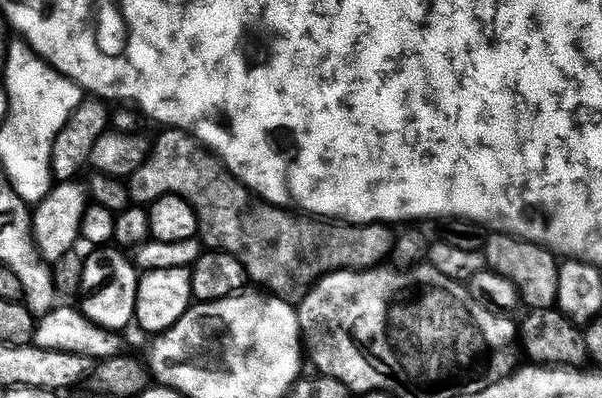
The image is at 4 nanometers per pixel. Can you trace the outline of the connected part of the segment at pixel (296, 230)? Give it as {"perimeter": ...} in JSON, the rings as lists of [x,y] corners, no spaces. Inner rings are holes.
{"perimeter":[[[165,129],[160,133],[143,166],[127,180],[132,202],[151,205],[164,195],[183,197],[195,213],[202,244],[234,255],[246,276],[268,294],[297,305],[323,276],[336,271],[371,271],[392,256],[392,226],[330,221],[266,203],[248,191],[209,148],[186,131]]]}

